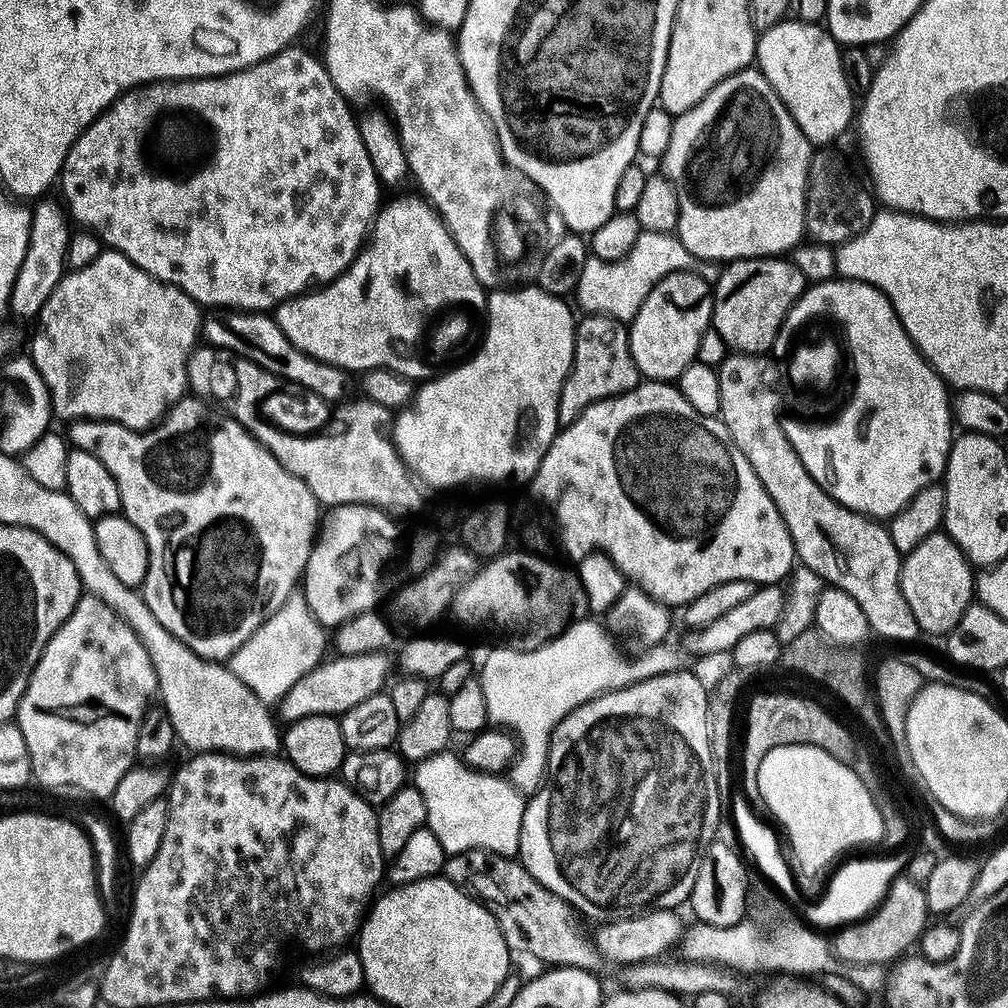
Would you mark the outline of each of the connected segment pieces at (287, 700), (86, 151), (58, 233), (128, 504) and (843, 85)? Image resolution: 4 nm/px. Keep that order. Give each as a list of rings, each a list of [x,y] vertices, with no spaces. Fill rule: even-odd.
[[[379,652],[361,656],[337,655],[336,660],[329,659],[310,674],[306,674],[306,678],[302,678],[302,682],[298,682],[298,686],[294,686],[284,696],[278,705],[281,716],[279,719],[284,719],[284,724],[289,726],[315,716],[343,718],[350,710],[354,710],[354,706],[362,706],[366,698],[379,696],[389,687],[388,675],[392,668],[394,672],[394,660],[390,657],[391,655]]]
[[[293,46],[269,60],[263,60],[245,72],[231,76],[217,76],[211,80],[178,80],[149,84],[125,92],[108,111],[103,112],[80,136],[64,163],[58,181],[59,191],[64,191],[63,203],[71,219],[80,223],[81,229],[99,236],[111,251],[122,254],[146,274],[163,284],[173,284],[200,305],[201,309],[228,308],[232,312],[271,313],[279,304],[303,296],[334,281],[347,272],[356,261],[360,249],[369,239],[372,226],[380,214],[382,185],[366,154],[358,116],[352,113],[353,105],[334,86],[323,59],[303,52]]]
[[[48,198],[37,203],[32,212],[32,233],[26,262],[22,266],[22,270],[18,270],[18,282],[14,284],[12,291],[10,312],[13,317],[21,316],[24,320],[35,321],[43,312],[46,302],[50,302],[50,294],[54,294],[54,290],[58,290],[58,286],[65,278],[66,269],[69,267],[69,265],[67,266],[68,254],[70,254],[74,232],[73,229],[68,229],[69,213],[59,203],[57,204],[52,201],[52,198]]]
[[[185,398],[179,404],[175,404],[155,428],[150,428],[145,433],[135,432],[109,420],[78,420],[69,427],[72,429],[66,432],[66,436],[73,449],[92,454],[113,475],[121,492],[122,515],[130,522],[134,522],[138,530],[142,530],[142,538],[146,538],[146,546],[150,546],[150,574],[144,583],[142,595],[150,606],[154,618],[158,618],[158,622],[162,622],[162,626],[166,626],[166,630],[170,630],[174,638],[190,646],[190,650],[194,650],[194,654],[198,654],[202,659],[228,662],[236,651],[294,595],[298,585],[303,581],[312,548],[322,527],[322,505],[314,498],[310,486],[306,486],[306,482],[294,478],[294,474],[285,470],[282,462],[278,462],[278,458],[274,458],[274,454],[270,454],[266,446],[259,444],[236,421],[235,416],[231,414],[223,416],[216,408],[219,407],[213,406],[203,398]]]
[[[785,22],[774,26],[774,30],[763,33],[759,37],[756,46],[756,64],[758,65],[758,70],[768,79],[770,86],[778,94],[780,101],[788,107],[788,112],[794,118],[794,122],[798,122],[798,126],[802,130],[802,134],[806,134],[806,138],[814,146],[832,146],[836,139],[847,130],[848,127],[853,127],[854,117],[858,112],[857,101],[852,101],[852,88],[848,85],[848,76],[844,73],[844,60],[840,57],[840,52],[842,52],[841,45],[837,44],[836,39],[832,36],[832,33],[828,31],[827,27],[821,26],[819,24],[802,24],[799,22]]]

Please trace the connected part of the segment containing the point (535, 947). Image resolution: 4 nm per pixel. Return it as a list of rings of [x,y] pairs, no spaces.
[[[470,850],[448,857],[442,873],[473,900],[480,901],[498,922],[513,953],[533,956],[536,960],[557,968],[581,968],[595,973],[602,957],[595,943],[576,925],[577,913],[562,898],[550,894],[526,871],[519,859],[502,857],[496,853]]]

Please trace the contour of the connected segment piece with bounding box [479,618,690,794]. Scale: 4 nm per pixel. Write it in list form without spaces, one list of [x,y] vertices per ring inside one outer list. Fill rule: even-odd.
[[[592,618],[577,619],[557,640],[533,652],[522,652],[512,646],[504,647],[508,648],[500,648],[485,658],[484,676],[479,677],[479,682],[486,690],[489,721],[497,729],[507,730],[518,741],[518,755],[510,768],[510,781],[523,794],[540,791],[548,775],[548,752],[552,748],[552,735],[556,733],[556,727],[574,710],[608,693],[622,691],[655,676],[681,671],[687,665],[684,663],[690,660],[687,651],[679,652],[676,648],[668,648],[669,646],[645,651],[637,660],[627,660],[620,653],[621,645],[613,639],[607,627]]]

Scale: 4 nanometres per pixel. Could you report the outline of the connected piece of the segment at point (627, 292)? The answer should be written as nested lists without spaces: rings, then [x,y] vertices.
[[[641,231],[638,242],[634,242],[634,250],[626,254],[618,262],[602,262],[595,258],[589,259],[586,270],[582,270],[578,297],[585,313],[593,316],[609,316],[620,320],[624,325],[631,325],[633,318],[642,310],[646,298],[670,274],[690,272],[696,276],[711,277],[713,265],[706,260],[697,260],[686,250],[679,235],[654,234]]]

